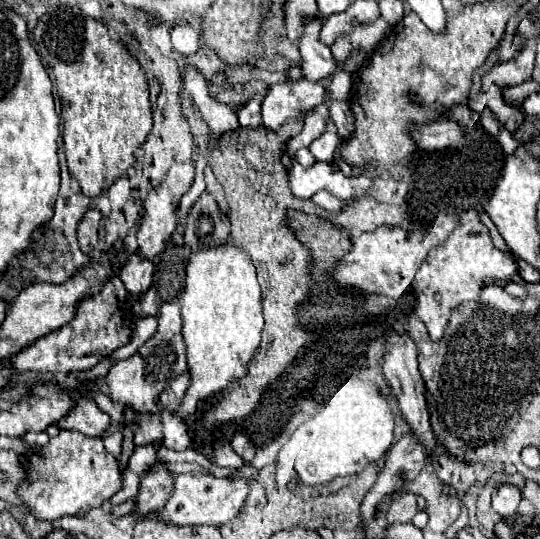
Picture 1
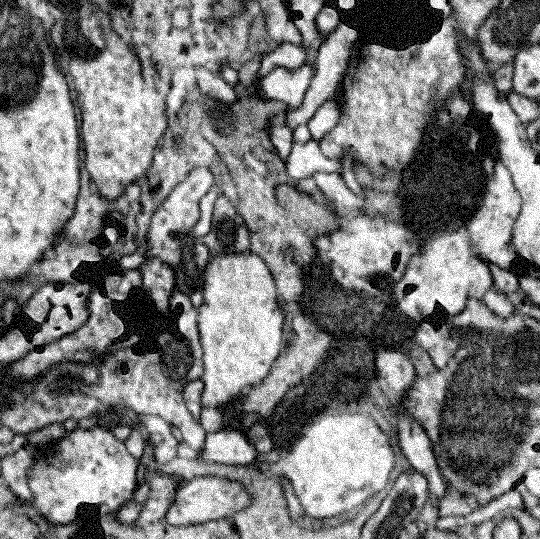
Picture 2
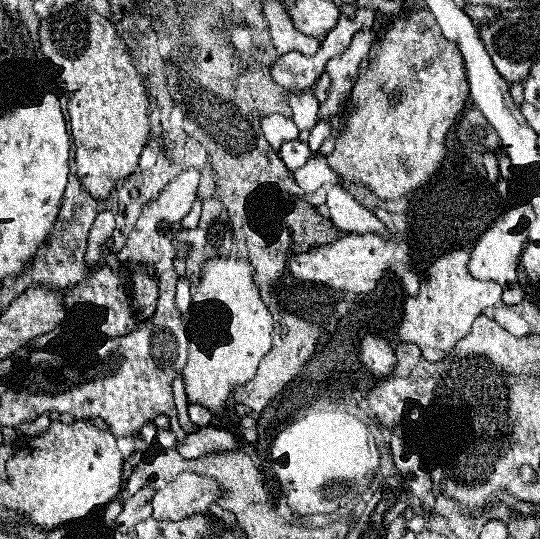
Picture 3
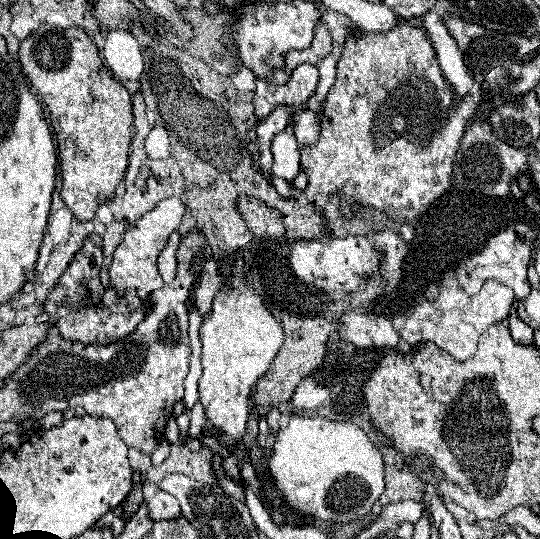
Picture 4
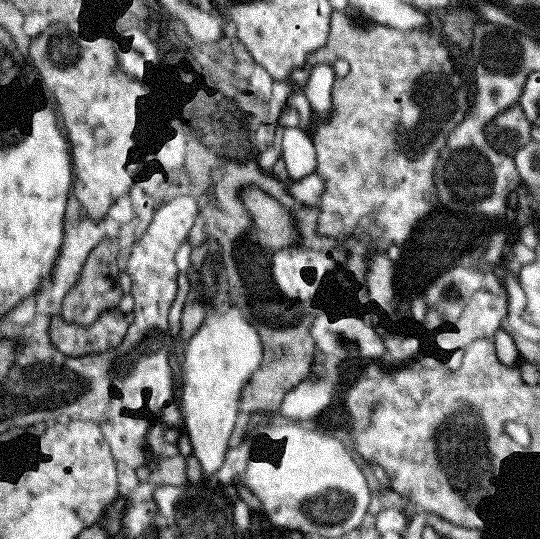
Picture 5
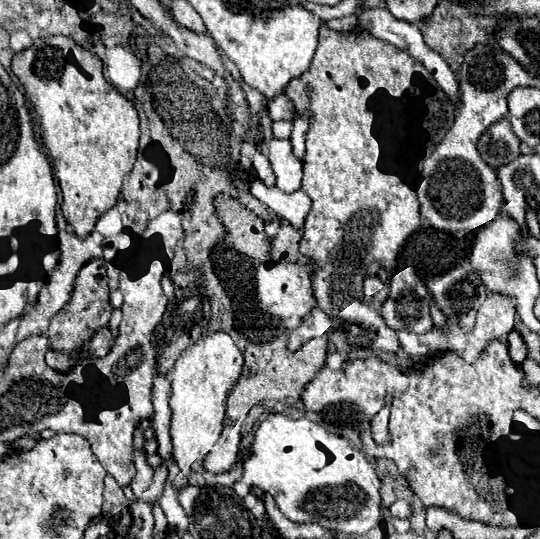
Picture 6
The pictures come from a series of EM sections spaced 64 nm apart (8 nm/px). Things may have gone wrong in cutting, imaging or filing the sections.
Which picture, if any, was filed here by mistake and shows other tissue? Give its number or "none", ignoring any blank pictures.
none

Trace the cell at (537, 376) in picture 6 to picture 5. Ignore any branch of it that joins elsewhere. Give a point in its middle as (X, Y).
(530, 374)

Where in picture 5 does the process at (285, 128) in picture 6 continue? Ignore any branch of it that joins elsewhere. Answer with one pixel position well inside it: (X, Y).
(290, 117)

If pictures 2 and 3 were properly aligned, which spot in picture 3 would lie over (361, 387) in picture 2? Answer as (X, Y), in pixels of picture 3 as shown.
(350, 378)

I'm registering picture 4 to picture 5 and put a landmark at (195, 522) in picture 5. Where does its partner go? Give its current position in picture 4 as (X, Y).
(209, 515)

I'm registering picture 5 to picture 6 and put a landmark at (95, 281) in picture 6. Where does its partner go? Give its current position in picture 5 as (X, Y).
(109, 271)

